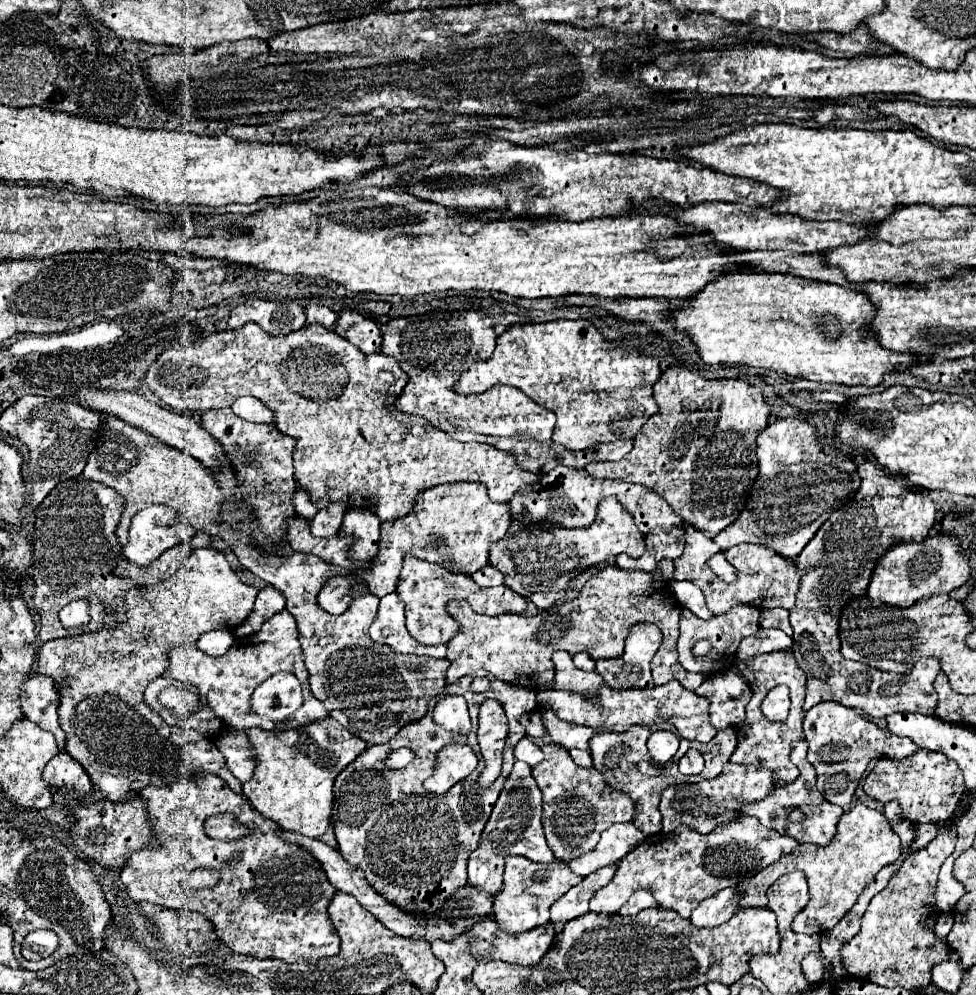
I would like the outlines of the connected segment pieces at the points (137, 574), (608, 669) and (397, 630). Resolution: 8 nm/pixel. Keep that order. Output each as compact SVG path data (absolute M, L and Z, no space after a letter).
M187 543L175 545L175 547L167 549L163 555L159 555L155 559L155 563L145 565L145 567L131 565L131 561L121 557L121 561L115 567L115 575L117 577L129 577L135 585L155 585L155 583L161 583L167 577L171 577L189 553L191 553L191 547Z
M635 625L625 641L625 653L619 659L597 661L597 673L611 689L653 687L649 661L661 645L661 631L651 625Z
M389 593L381 597L379 613L369 627L369 635L377 643L389 645L397 653L415 653L429 657L445 657L447 643L443 645L421 645L415 641L405 627L405 605L397 593Z

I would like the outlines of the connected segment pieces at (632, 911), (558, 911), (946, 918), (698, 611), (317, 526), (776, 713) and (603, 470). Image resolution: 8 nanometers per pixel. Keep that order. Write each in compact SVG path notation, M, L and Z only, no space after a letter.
M637 891L631 895L631 899L621 907L619 915L637 915L641 909L647 907L657 907L657 901L653 899L653 895L649 891Z
M617 863L597 869L595 873L583 877L583 881L579 885L571 887L569 893L559 897L559 901L555 901L555 905L551 905L551 909L549 909L551 911L551 921L557 925L555 927L557 933L563 929L563 925L567 921L571 921L573 917L579 917L579 915L589 911L589 899L593 897L593 893L597 889L605 887L613 879L615 871L617 871Z
M941 913L939 919L935 921L935 935L941 937L941 939L945 939L951 927L953 927L953 915L949 915L949 913L947 913L947 915Z
M673 581L673 593L677 597L677 601L687 607L689 611L693 611L697 617L705 619L705 597L703 593L693 585L693 583L687 583L687 581Z
M331 505L327 509L321 509L313 519L311 519L311 535L315 537L335 537L341 521L343 521L345 509L341 505Z
M779 685L767 693L767 697L761 703L761 711L769 721L783 721L789 713L789 689L785 685Z
M705 365L705 377L697 377L685 367L669 367L653 387L653 397L659 405L659 413L647 419L641 433L635 437L633 449L621 461L591 463L585 467L585 471L597 479L629 481L643 485L653 493L659 493L673 507L675 515L687 521L687 525L697 527L709 537L715 537L721 529L725 529L739 517L745 507L745 495L759 473L755 439L767 427L767 419L771 415L769 407L763 401L765 393L761 389L765 383L761 381L761 377L765 375L765 369L753 369L743 365Z

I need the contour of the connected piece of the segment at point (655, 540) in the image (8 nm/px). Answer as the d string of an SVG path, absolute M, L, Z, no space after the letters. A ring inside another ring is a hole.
M679 527L651 529L651 533L645 535L645 553L639 559L633 559L627 553L621 553L617 557L617 565L625 567L625 569L653 571L659 559L665 559L665 557L677 559L677 557L681 557L683 537L685 537L685 529L679 529Z

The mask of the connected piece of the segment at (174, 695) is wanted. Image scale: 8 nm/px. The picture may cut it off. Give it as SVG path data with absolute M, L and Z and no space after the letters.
M167 687L159 693L159 701L167 707L177 711L181 719L189 719L197 711L197 695L179 687Z

